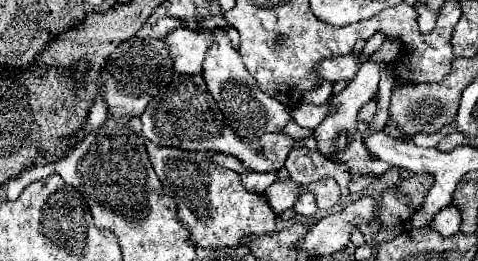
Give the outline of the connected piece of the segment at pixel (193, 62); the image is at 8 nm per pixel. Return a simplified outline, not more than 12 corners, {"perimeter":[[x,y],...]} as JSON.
{"perimeter":[[177,27],[161,39],[173,69],[201,73],[211,31]]}

